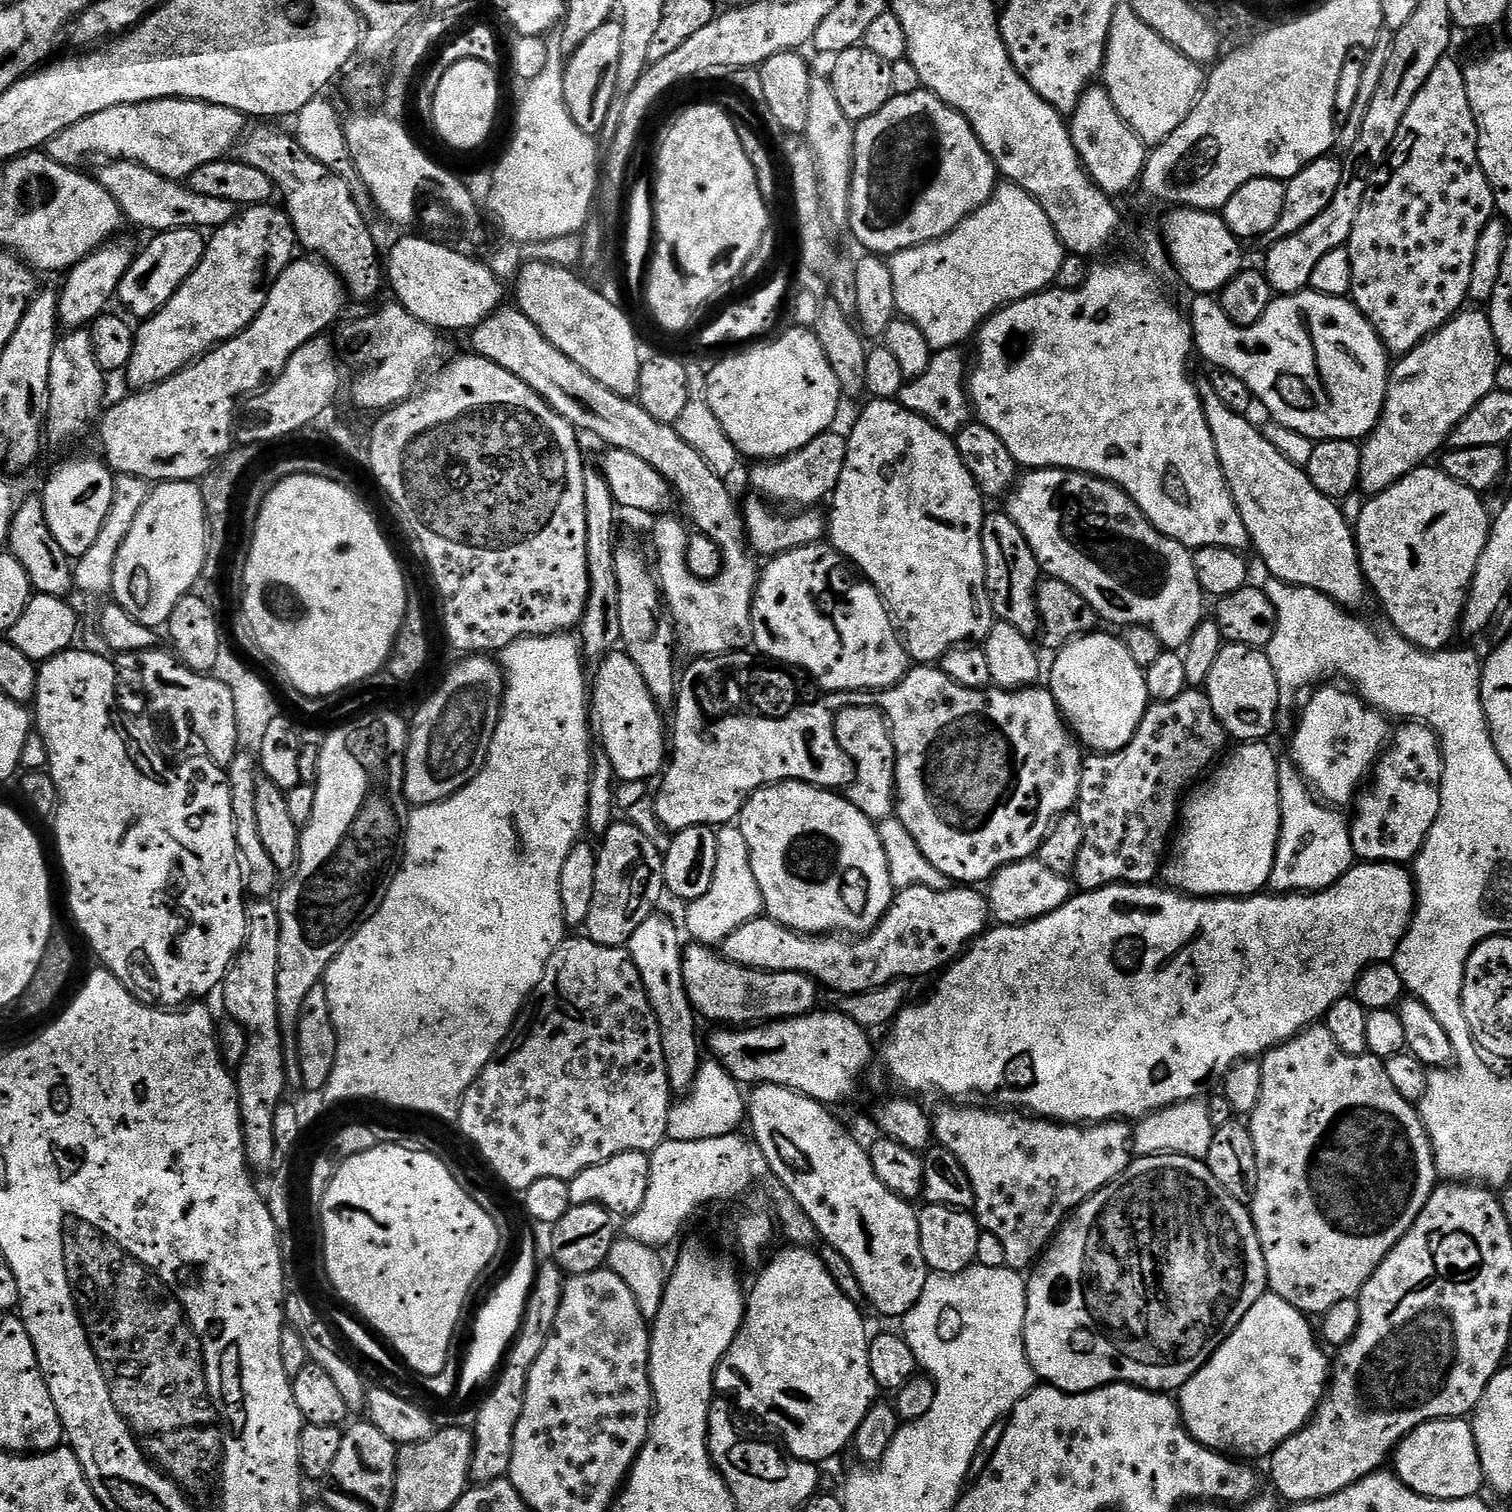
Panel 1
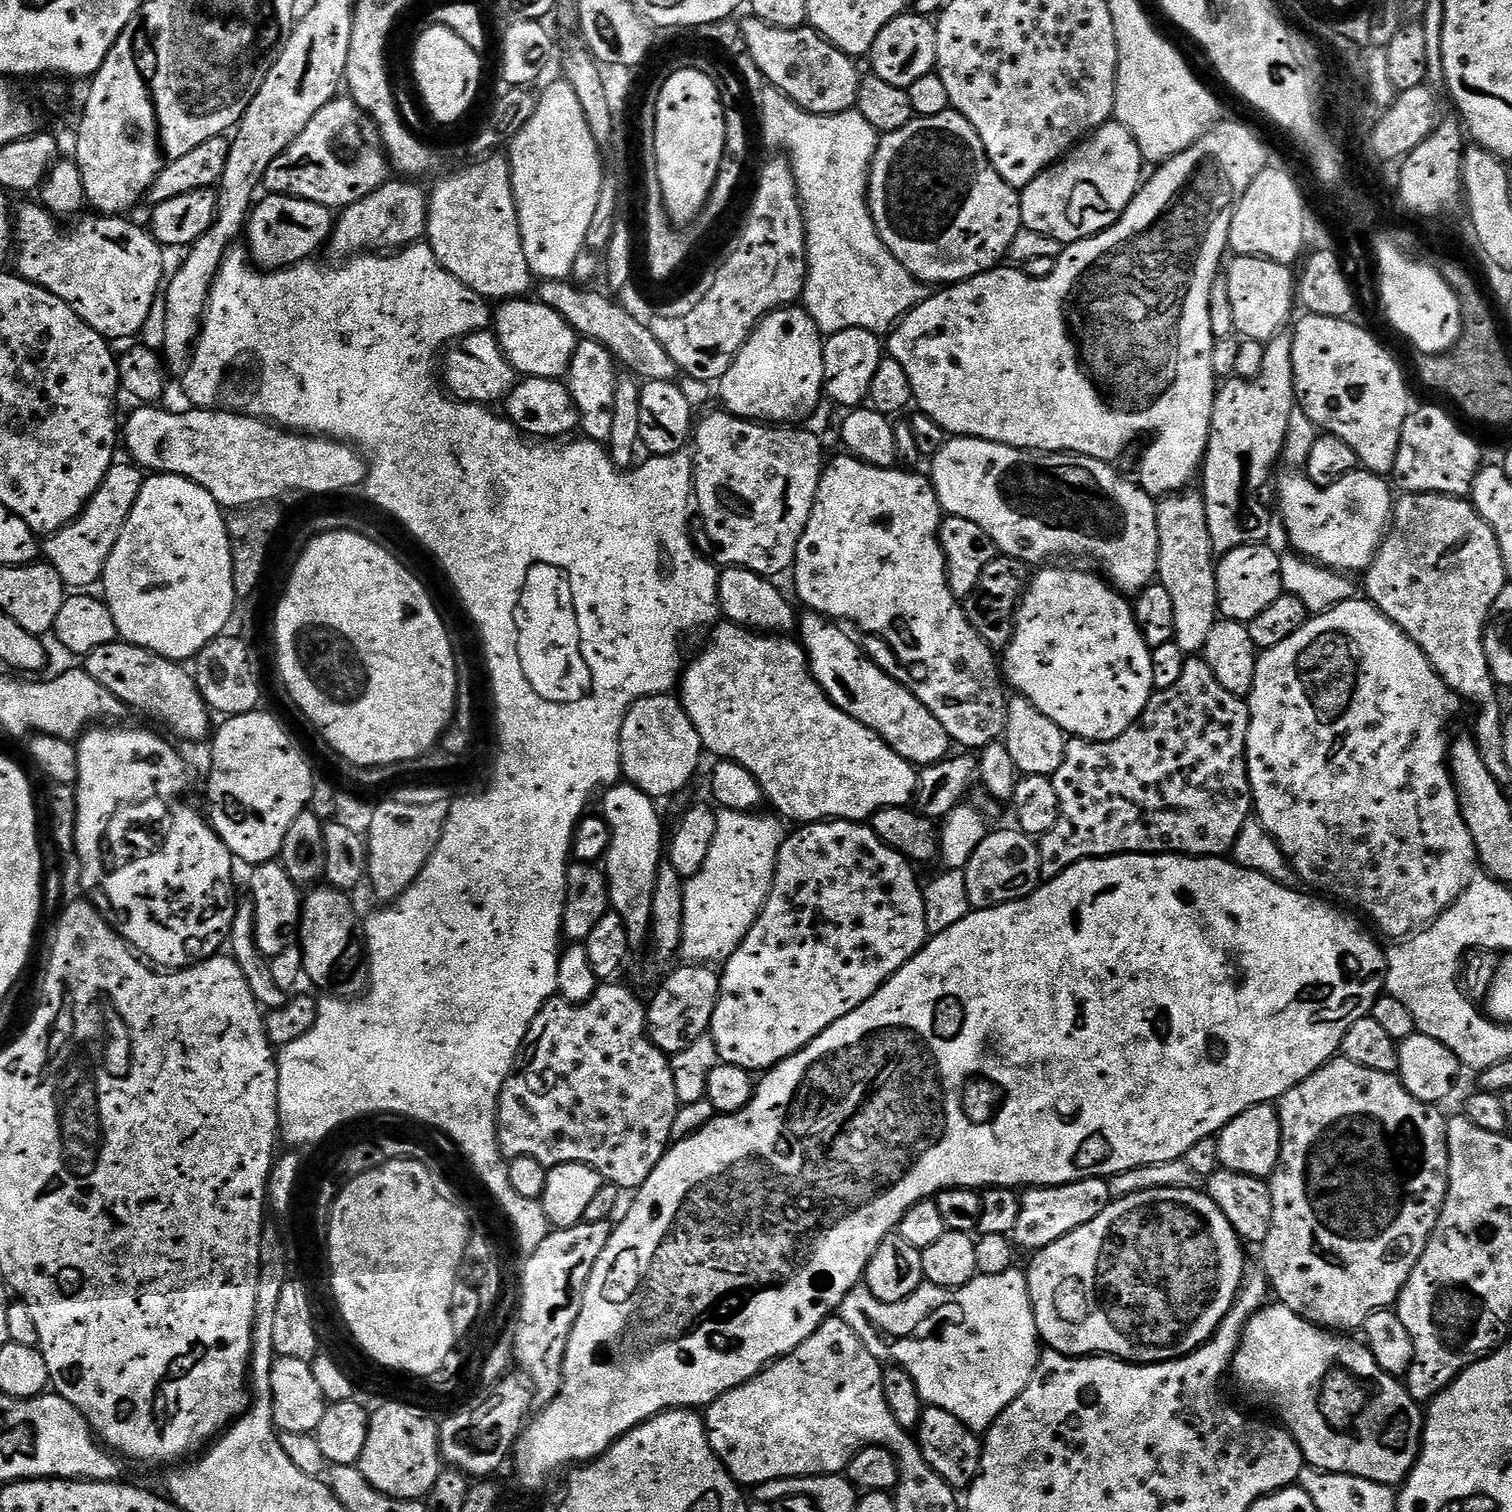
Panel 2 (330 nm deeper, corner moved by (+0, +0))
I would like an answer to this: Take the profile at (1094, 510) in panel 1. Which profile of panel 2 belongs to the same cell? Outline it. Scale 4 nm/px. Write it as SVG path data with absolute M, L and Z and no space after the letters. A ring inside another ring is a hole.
M958 436L949 439L938 450L938 454L931 457L932 472L930 479L936 497L940 503L941 513L958 518L966 518L970 522L978 522L990 538L994 538L997 553L1018 558L1023 564L1029 566L1040 566L1045 562L1052 562L1055 556L1081 556L1084 560L1093 560L1097 564L1099 571L1103 573L1109 584L1117 592L1125 594L1135 594L1141 592L1147 584L1153 583L1157 579L1156 567L1158 566L1158 522L1156 521L1157 501L1146 489L1141 488L1135 479L1127 480L1120 472L1115 472L1113 465L1107 460L1090 458L1089 456L1078 456L1075 454L1065 454L1063 452L1029 452L1023 448L1011 448L998 442L989 440L977 440L975 436Z

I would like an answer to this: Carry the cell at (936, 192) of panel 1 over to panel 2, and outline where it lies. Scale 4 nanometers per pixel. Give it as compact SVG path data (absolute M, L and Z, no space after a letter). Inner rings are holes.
M955 110L930 117L916 116L910 122L906 122L906 126L902 126L902 130L886 132L879 137L876 153L868 171L868 209L872 215L874 226L882 238L882 242L890 250L890 254L894 258L898 258L898 262L902 262L902 266L906 266L906 270L910 270L914 279L919 280L925 286L961 284L964 280L969 280L997 267L1003 261L1000 259L1009 255L1014 238L1022 227L1020 223L1020 192L1007 184L998 174L998 170L994 170L994 166L982 146L982 138L978 138L978 130L974 130L974 126L970 126L968 119Z

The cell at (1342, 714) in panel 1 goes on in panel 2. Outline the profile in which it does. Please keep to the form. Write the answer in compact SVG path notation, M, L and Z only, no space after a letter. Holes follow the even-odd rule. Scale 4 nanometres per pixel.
M1353 598L1342 602L1338 606L1334 606L1328 612L1313 615L1304 623L1302 630L1290 634L1290 638L1286 638L1286 642L1282 642L1279 646L1263 649L1263 651L1259 653L1256 661L1254 686L1252 687L1252 691L1248 693L1246 699L1248 701L1248 709L1250 710L1250 726L1248 727L1248 737L1246 738L1246 754L1248 755L1248 781L1252 787L1252 807L1254 809L1254 816L1255 819L1262 822L1265 832L1276 839L1276 845L1282 850L1284 857L1288 859L1288 863L1292 866L1293 873L1295 873L1299 879L1301 876L1301 878L1309 884L1309 886L1307 885L1309 889L1315 890L1317 893L1323 894L1333 901L1343 902L1345 905L1353 904L1353 906L1348 906L1355 909L1357 913L1365 912L1365 914L1376 923L1377 929L1375 928L1375 931L1379 933L1381 937L1389 936L1389 941L1399 942L1419 932L1421 928L1427 928L1429 924L1436 921L1440 915L1463 894L1466 890L1466 886L1470 886L1470 882L1476 879L1478 875L1478 857L1476 847L1474 846L1474 838L1470 838L1470 830L1466 830L1466 822L1460 813L1460 796L1456 792L1456 785L1452 782L1452 774L1446 759L1446 740L1444 744L1444 735L1448 732L1448 723L1459 714L1462 701L1456 693L1448 689L1446 682L1442 682L1440 675L1430 666L1430 662L1426 658L1424 651L1422 651L1395 622L1390 618L1386 618L1386 614L1379 612L1376 605L1373 604L1371 600L1367 598L1361 598L1361 600L1359 600L1359 598Z

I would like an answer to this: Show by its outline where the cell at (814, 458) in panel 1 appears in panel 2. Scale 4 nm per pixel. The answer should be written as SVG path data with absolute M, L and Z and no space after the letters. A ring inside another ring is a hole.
M727 410L712 412L704 421L697 423L694 428L694 504L700 507L700 516L704 519L704 528L708 531L710 539L716 543L720 551L719 563L724 566L745 568L751 572L757 572L760 576L776 578L779 572L784 572L793 567L796 559L796 547L802 538L802 534L808 525L810 510L814 506L814 498L818 494L818 482L820 473L823 472L826 463L826 449L821 443L821 437L816 432L807 432L804 426L769 426L764 422L755 420L743 420L740 416L733 416Z

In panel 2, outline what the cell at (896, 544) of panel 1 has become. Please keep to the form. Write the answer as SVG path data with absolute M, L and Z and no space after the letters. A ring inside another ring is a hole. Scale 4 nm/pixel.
M851 454L836 456L827 461L823 472L820 473L818 482L818 494L814 498L814 506L810 510L810 518L806 530L796 547L796 559L794 561L794 573L796 572L796 596L795 599L805 605L805 609L819 612L820 615L831 618L836 622L849 620L852 624L857 624L864 632L873 632L876 636L881 636L886 643L892 647L892 652L896 655L896 660L905 668L904 673L899 673L898 679L905 688L908 688L942 722L946 730L949 741L961 744L964 750L979 750L992 744L995 740L1001 739L1004 734L1004 723L1008 713L1009 697L1004 696L1005 681L1002 679L1001 669L998 667L998 656L991 646L984 641L974 630L974 626L966 618L964 605L956 599L956 595L950 590L948 585L948 567L944 561L944 551L940 545L940 521L942 513L940 503L936 497L936 491L931 479L927 475L919 476L919 471L905 470L903 467L879 468L873 464L867 464L864 460L858 459Z

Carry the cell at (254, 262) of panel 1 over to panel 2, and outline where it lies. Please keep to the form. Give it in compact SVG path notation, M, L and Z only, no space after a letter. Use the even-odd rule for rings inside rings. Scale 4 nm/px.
M268 194L265 200L257 199L254 207L249 211L246 221L246 251L255 265L264 270L275 270L287 268L300 261L315 257L320 247L325 247L326 241L334 227L333 213L326 206L322 206L313 200L303 200L301 196L282 196L279 194Z

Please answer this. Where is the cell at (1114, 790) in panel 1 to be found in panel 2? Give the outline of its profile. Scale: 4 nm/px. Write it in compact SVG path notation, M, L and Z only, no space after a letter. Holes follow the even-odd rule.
M1189 658L1186 666L1182 666L1182 675L1178 682L1170 686L1170 690L1153 691L1144 707L1144 713L1118 738L1113 740L1082 740L1072 738L1067 741L1062 766L1050 778L1054 790L1058 790L1060 817L1058 822L1046 835L1039 837L1040 845L1040 878L1041 881L1058 878L1070 866L1083 860L1095 860L1097 856L1123 856L1130 852L1145 854L1175 854L1178 856L1218 856L1227 857L1236 844L1242 826L1253 815L1252 787L1248 781L1248 755L1246 754L1246 738L1250 726L1250 710L1247 699L1230 694L1218 678L1214 678L1214 670L1202 658Z

